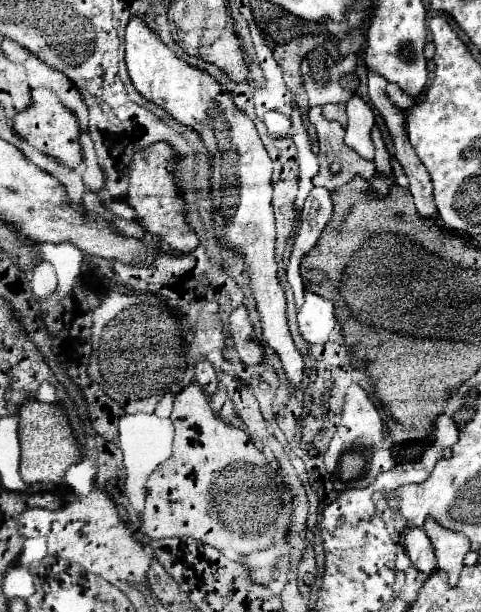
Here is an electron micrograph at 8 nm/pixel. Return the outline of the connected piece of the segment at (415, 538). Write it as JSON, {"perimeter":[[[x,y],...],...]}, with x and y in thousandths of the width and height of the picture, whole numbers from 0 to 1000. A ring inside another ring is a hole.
{"perimeter":[[[871,861],[842,864],[838,894],[875,936],[896,940],[904,933],[904,900],[896,900],[896,887],[888,887],[888,874],[879,874]]]}

